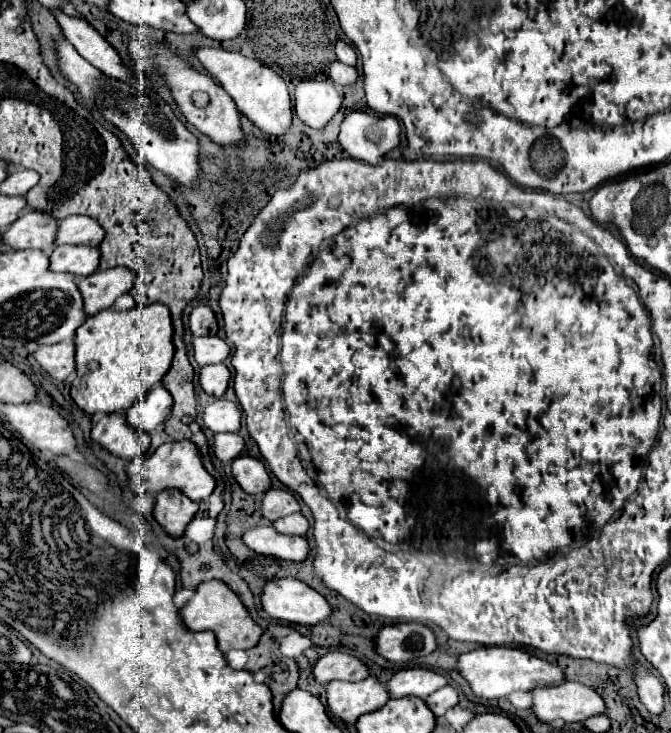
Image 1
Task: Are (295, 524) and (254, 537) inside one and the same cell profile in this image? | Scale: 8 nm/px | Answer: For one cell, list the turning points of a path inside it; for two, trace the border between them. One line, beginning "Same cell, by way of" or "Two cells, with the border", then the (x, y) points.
Two cells, with the border (272, 525), (275, 527), (275, 530), (277, 530), (277, 532), (280, 532), (281, 534), (306, 537)

